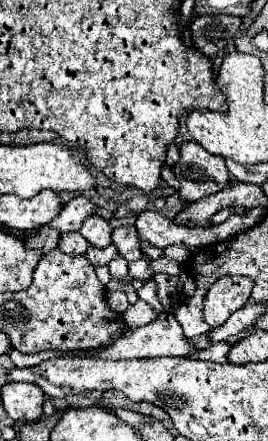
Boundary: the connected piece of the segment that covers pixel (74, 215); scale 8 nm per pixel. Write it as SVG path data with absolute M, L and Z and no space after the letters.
M75 196L71 202L63 206L63 212L49 224L53 228L59 228L59 232L79 232L83 226L83 220L89 216L101 216L105 220L113 218L113 212L107 208L95 206L91 200L83 196Z

